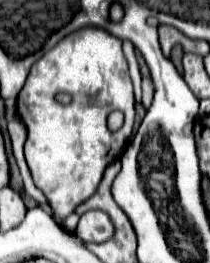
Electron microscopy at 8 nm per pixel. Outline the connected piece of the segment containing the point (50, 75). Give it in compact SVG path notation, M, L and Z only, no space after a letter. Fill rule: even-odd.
M84 27L66 35L54 49L50 49L50 53L46 53L40 61L34 63L34 69L30 69L30 77L26 79L26 85L18 95L18 115L28 127L24 155L36 187L48 197L60 221L68 217L76 209L76 205L80 205L94 193L98 181L102 179L104 169L114 159L118 159L120 147L128 143L132 135L134 115L136 115L134 105L136 105L134 89L132 89L132 79L128 75L128 63L122 53L122 41L98 27ZM56 93L70 93L72 103L60 105L54 99ZM116 109L124 113L124 125L120 131L112 133L106 127L106 117Z

